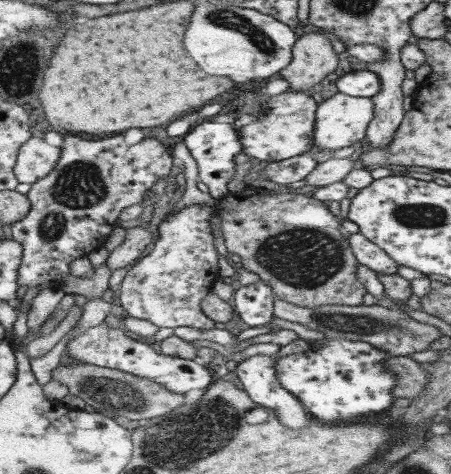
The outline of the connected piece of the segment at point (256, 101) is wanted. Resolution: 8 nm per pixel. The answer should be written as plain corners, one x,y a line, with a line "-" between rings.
259,89
241,92
231,100
231,110
241,112
233,122
243,152
257,164
278,162
305,153
313,146
312,129
316,102
302,92
284,91
277,95
262,94

